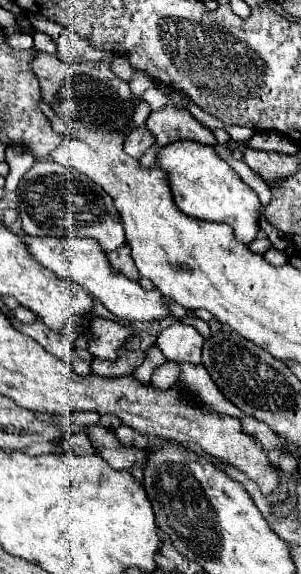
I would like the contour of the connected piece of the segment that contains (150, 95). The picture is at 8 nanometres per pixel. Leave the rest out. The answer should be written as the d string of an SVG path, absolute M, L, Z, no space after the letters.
M156 87L149 88L143 94L143 100L146 101L152 111L159 111L168 104L173 104L177 108L187 110L187 101L181 96L179 102L177 98L168 98Z

